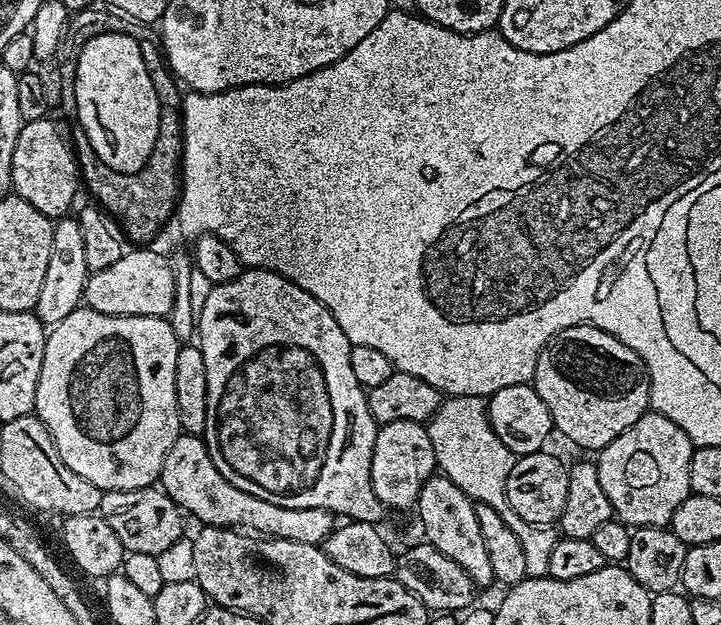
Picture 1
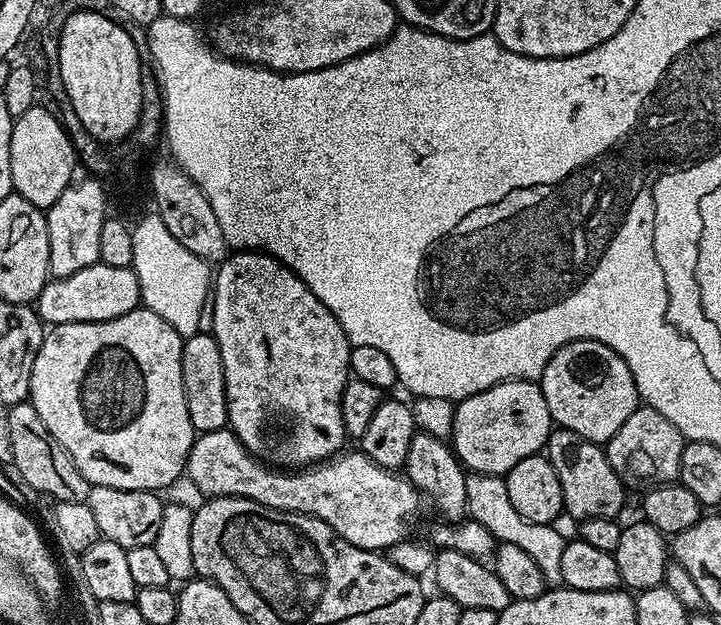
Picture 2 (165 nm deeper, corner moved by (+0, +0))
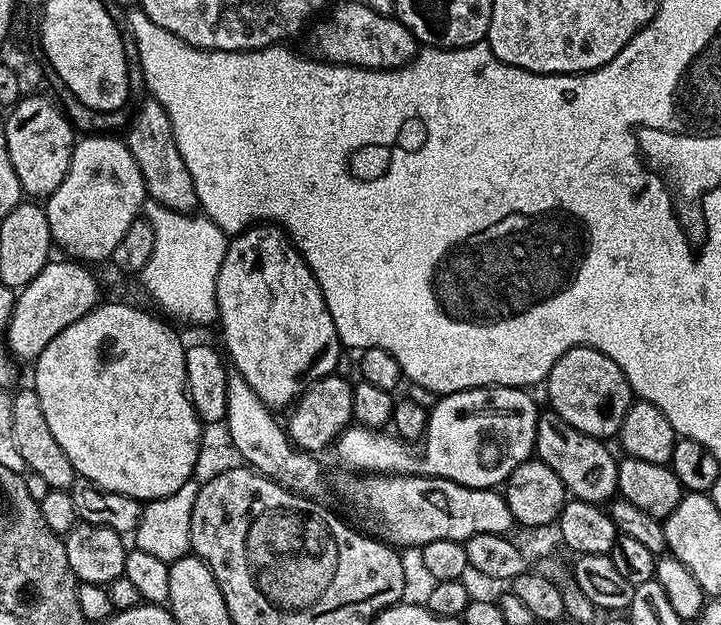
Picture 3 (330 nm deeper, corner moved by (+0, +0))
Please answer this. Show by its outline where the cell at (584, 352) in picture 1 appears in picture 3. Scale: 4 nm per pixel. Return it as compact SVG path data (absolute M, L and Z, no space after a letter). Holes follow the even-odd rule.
M572 348L566 354L562 354L562 358L558 358L558 362L554 362L550 370L546 381L547 388L548 400L552 403L549 404L551 411L559 414L570 426L574 426L574 430L597 438L615 437L626 418L629 406L634 403L633 390L622 370L613 360L606 358L606 354L593 348Z

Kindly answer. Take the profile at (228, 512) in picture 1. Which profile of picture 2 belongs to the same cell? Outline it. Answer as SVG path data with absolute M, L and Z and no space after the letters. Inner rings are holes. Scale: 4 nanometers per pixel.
M225 426L197 435L188 455L186 476L187 479L192 479L192 484L201 492L201 497L237 496L274 510L313 516L330 525L336 535L346 542L371 552L380 552L394 547L398 541L409 535L408 527L420 512L422 497L420 491L408 481L407 476L399 471L378 466L370 457L365 456L363 451L355 451L345 451L330 460L299 470L277 470L251 456L231 428Z

